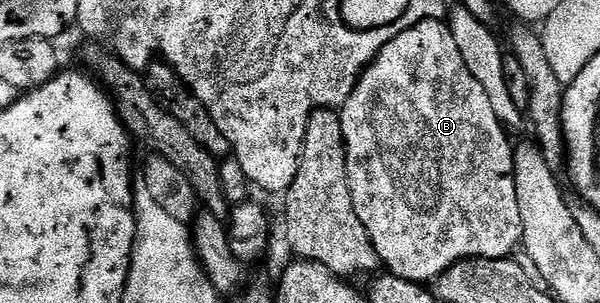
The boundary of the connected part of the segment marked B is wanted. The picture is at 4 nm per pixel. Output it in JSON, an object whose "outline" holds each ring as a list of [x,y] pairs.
{"outline":[[[431,18],[425,22],[414,24],[403,30],[390,44],[380,49],[380,54],[361,74],[354,92],[346,100],[339,111],[342,120],[342,132],[348,157],[348,187],[350,200],[354,200],[354,212],[358,212],[358,220],[362,220],[362,228],[370,236],[374,248],[378,252],[383,269],[387,273],[398,276],[402,280],[410,280],[421,284],[431,283],[444,274],[454,264],[464,262],[468,258],[507,258],[512,249],[521,245],[522,212],[518,212],[518,192],[514,180],[514,142],[511,142],[509,131],[494,116],[494,107],[490,104],[482,84],[474,80],[474,72],[466,68],[466,60],[462,60],[462,52],[458,52],[458,44],[454,40],[454,32],[447,21]]]}

